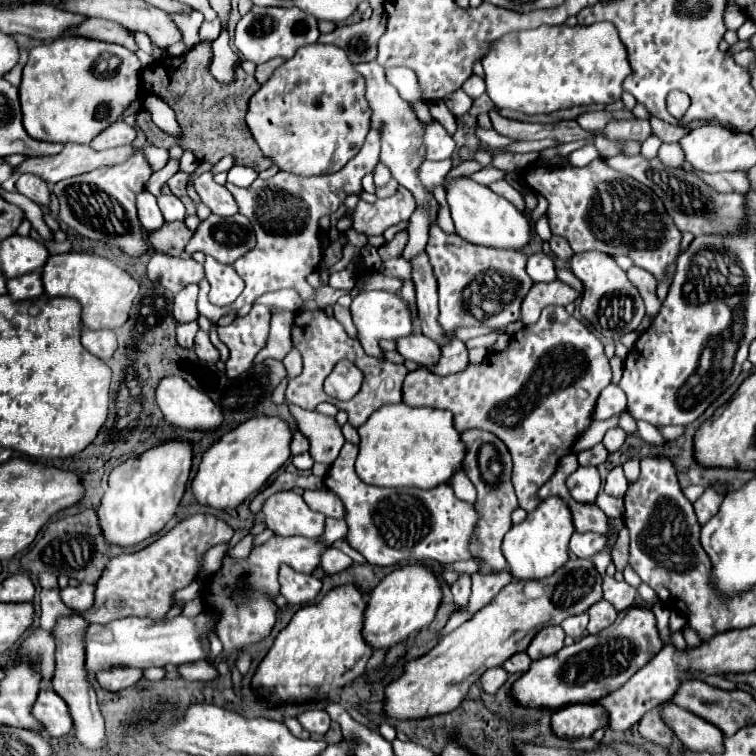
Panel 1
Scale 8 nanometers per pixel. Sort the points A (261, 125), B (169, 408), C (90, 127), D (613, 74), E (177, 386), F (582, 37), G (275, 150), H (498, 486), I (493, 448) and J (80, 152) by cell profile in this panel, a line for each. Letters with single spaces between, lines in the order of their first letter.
A G
B E
C
D F
H I
J

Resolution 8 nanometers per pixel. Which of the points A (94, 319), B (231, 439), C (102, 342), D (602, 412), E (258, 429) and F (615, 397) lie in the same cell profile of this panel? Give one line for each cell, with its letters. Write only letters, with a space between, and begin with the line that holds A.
A
B E
C
D F

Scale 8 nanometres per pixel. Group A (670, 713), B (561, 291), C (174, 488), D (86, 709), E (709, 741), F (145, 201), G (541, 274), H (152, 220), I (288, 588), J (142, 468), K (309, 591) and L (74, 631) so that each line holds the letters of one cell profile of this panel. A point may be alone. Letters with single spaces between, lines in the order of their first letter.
A E
B
C J
D L
F H
G
I K

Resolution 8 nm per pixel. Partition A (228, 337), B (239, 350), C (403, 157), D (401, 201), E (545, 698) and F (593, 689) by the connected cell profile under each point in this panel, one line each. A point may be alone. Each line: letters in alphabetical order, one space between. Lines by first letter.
A B
C
D
E F

